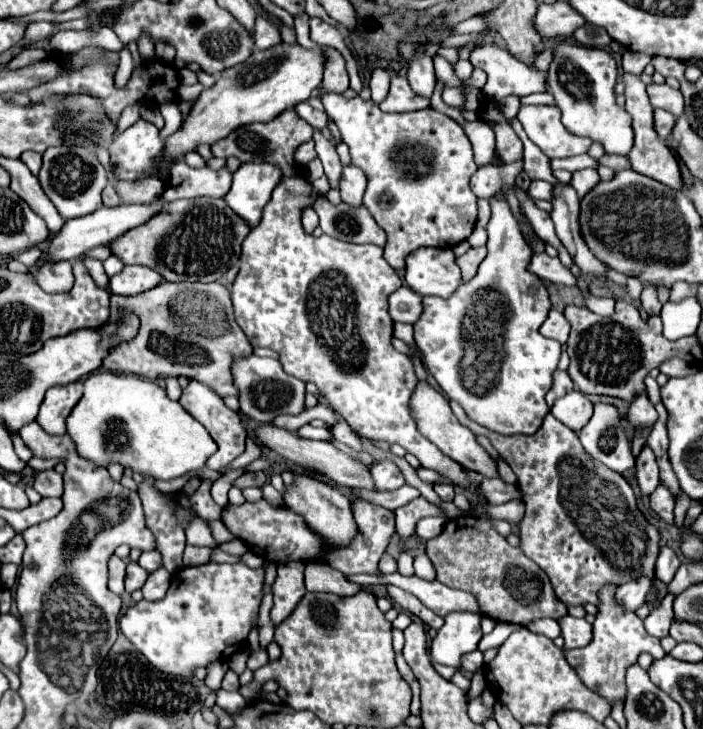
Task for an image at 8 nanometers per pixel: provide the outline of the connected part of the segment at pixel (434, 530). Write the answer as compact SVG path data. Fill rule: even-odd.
M423 518L417 522L417 536L423 540L429 540L441 532L443 524L445 524L443 518Z

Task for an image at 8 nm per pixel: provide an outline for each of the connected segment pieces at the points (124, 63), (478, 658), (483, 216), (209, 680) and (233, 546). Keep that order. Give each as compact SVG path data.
M125 45L122 48L122 50L119 52L119 55L120 55L120 61L118 65L119 67L115 74L115 85L118 88L122 88L127 84L133 72L134 64L133 64L133 58L131 56L131 53L129 52L127 45Z
M473 650L473 652L467 652L461 656L461 670L475 672L481 666L483 666L483 652L481 650Z
M479 200L479 218L477 218L477 226L487 228L489 218L491 218L491 206L489 206L489 200Z
M218 660L208 665L206 669L207 675L204 680L205 684L207 684L212 691L218 691L221 688L222 679L229 669L227 662Z
M234 539L230 542L222 543L219 545L219 548L227 553L238 556L243 555L249 550L247 544L241 541L241 539Z

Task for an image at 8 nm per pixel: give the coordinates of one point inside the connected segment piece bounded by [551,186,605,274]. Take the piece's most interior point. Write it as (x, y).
(565, 214)

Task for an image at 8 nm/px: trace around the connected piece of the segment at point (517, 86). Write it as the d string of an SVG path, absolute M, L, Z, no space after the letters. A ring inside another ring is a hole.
M483 44L483 46L477 46L475 50L471 50L471 64L475 68L481 68L481 70L487 72L489 80L483 86L483 94L489 100L499 102L501 98L505 98L509 94L529 96L533 92L545 92L547 90L547 78L545 78L545 74L539 72L537 68L533 68L533 66L527 66L519 58L515 58L511 52L507 52L507 48L503 44Z

